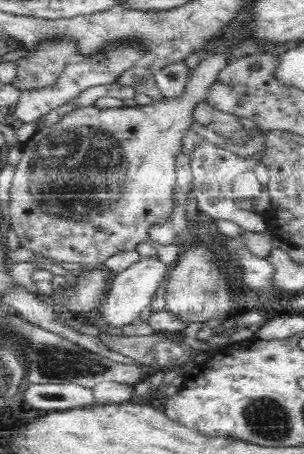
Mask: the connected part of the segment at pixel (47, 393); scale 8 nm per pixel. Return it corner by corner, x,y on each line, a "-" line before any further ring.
72,382
29,383
22,393
23,401
29,407
45,409
45,411
93,403
91,389
80,387

